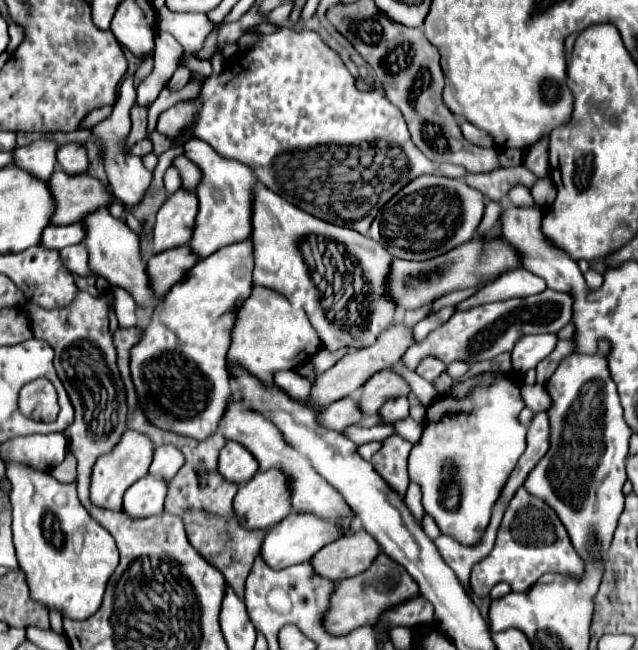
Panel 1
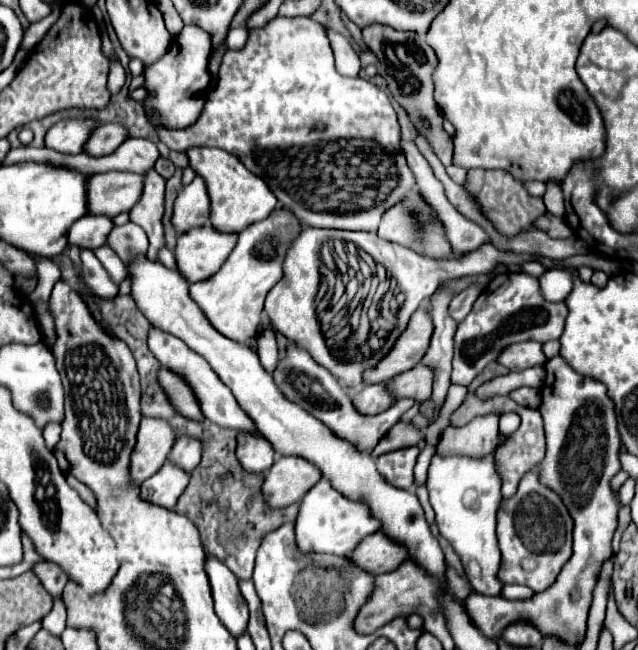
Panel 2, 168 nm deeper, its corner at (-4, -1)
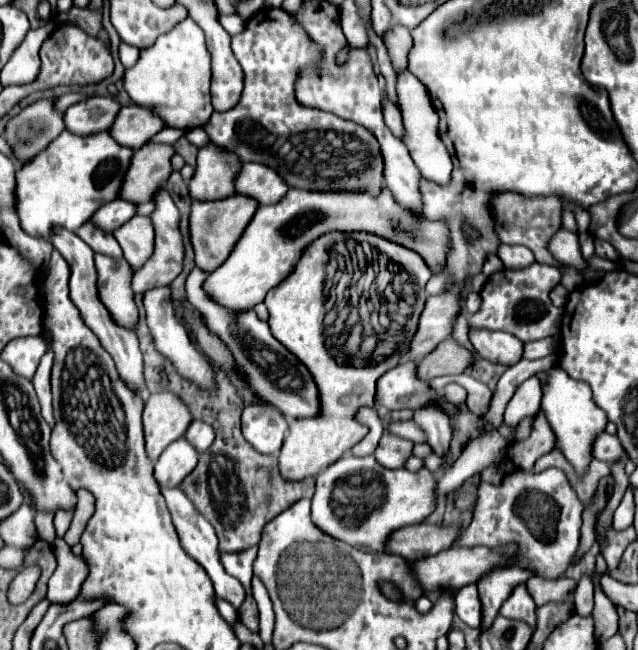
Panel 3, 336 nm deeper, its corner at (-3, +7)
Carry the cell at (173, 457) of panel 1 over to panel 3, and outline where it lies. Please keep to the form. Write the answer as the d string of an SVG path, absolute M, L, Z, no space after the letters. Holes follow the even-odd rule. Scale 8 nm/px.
M192 421L184 439L192 443L192 447L196 447L198 453L204 453L214 441L214 429L202 421Z

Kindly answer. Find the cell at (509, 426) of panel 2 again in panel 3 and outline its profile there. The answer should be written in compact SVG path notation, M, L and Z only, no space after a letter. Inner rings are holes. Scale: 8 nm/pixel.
M536 377L526 379L514 393L514 397L508 401L506 411L504 411L504 425L514 427L518 421L526 415L536 415L540 411L540 381Z

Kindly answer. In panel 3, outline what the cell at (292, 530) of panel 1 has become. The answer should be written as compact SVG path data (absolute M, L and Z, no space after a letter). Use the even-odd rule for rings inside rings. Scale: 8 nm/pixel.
M372 455L342 457L316 477L316 491L312 497L310 513L312 523L316 523L316 527L320 527L320 531L324 531L326 535L344 541L360 551L380 551L394 529L416 525L434 511L434 487L436 483L428 469L422 469L420 473L412 473L408 469L390 471L380 467ZM352 509L368 509L368 517L358 519L356 515L352 515L352 521L356 519L356 523L346 525L344 519L334 513Z

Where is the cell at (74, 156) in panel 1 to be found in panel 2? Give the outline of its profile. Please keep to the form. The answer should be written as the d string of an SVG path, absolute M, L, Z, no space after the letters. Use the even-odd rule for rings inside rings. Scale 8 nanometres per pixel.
M105 123L105 125L99 125L97 131L93 131L85 151L95 157L111 155L125 139L129 139L127 127L123 127L121 123Z

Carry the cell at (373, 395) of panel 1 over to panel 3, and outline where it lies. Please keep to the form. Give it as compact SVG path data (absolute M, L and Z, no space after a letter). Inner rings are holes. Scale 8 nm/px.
M444 339L432 353L428 353L416 369L416 377L430 381L438 375L458 375L464 373L466 367L472 363L472 353L460 347L454 339Z

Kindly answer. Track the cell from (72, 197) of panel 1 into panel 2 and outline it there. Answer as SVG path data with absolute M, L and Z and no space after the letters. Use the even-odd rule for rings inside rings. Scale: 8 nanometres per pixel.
M129 171L99 173L89 179L87 199L89 213L115 217L119 213L129 213L141 197L145 175Z

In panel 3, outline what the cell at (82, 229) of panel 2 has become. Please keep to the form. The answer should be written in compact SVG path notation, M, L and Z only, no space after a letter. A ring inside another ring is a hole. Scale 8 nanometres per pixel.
M114 199L112 203L106 203L104 207L100 207L100 211L96 211L96 215L92 215L92 223L102 231L112 233L120 225L124 225L128 219L132 219L132 215L134 215L132 203Z

